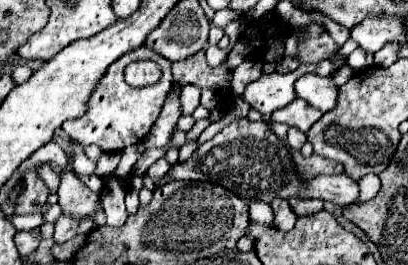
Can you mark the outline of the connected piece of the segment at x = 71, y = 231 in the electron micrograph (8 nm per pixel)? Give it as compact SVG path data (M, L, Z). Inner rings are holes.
M62 212L58 216L58 220L54 222L54 240L58 244L78 236L78 234L88 234L88 230L94 230L96 224L86 216L86 218L74 218L66 212Z

